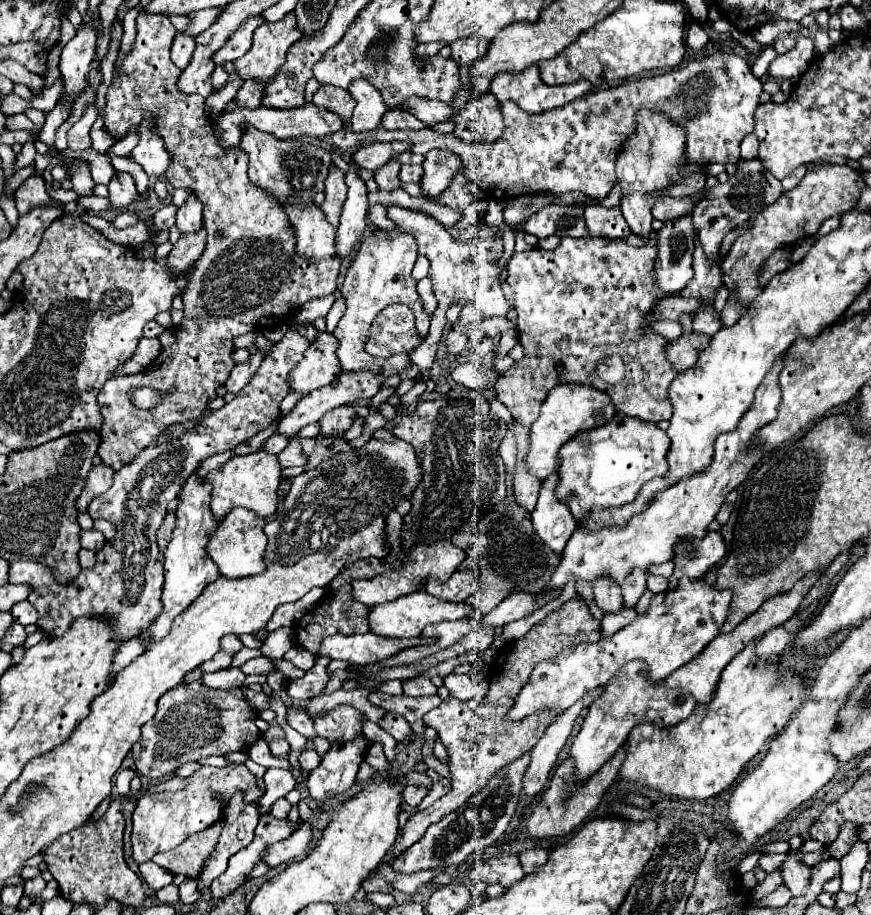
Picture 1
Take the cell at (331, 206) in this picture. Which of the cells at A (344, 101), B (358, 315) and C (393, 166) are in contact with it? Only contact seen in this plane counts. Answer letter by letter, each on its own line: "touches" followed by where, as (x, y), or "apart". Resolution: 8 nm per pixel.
A: apart
B: apart
C: apart

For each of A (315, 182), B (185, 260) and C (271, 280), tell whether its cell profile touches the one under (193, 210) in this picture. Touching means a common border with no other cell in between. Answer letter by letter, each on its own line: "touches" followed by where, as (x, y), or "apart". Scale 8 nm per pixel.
A: apart
B: touches (192, 231)
C: touches (202, 207)

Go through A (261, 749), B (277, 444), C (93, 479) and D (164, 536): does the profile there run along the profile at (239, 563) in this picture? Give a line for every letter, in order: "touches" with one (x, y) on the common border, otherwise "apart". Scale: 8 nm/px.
A: apart
B: apart
C: apart
D: apart

